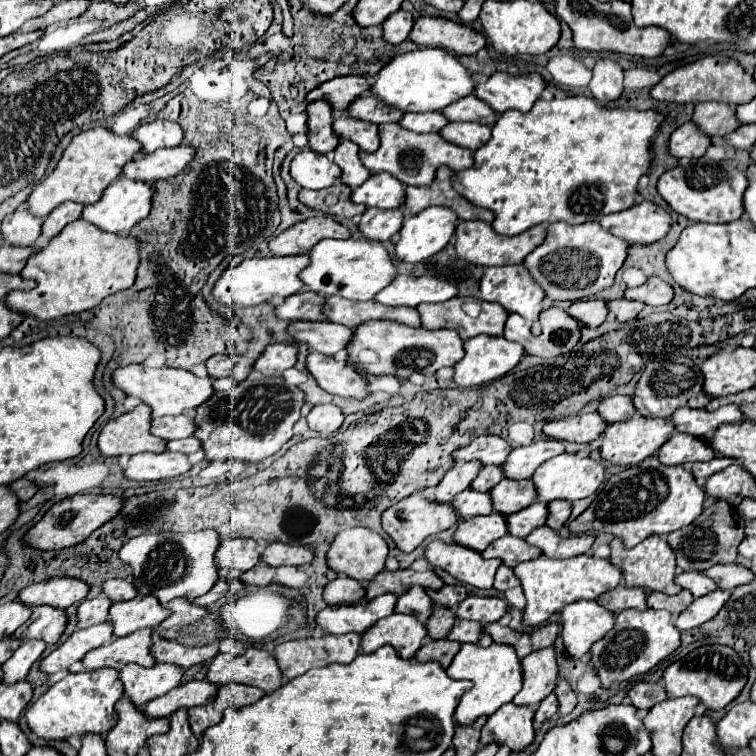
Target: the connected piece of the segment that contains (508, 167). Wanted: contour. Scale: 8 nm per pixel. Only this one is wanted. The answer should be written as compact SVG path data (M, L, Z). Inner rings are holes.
M567 96L537 100L527 114L509 110L493 126L491 140L475 152L475 164L453 176L453 186L461 196L481 208L495 212L493 230L505 236L521 234L543 222L565 220L585 224L605 214L627 210L635 204L637 184L651 166L651 140L663 122L655 110L603 108L587 96Z

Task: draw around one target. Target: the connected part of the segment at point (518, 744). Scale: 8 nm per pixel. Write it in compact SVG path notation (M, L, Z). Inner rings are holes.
M503 704L481 732L481 748L487 744L507 744L511 752L525 750L535 738L533 708Z

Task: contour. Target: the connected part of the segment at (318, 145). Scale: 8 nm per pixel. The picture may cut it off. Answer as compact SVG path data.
M317 100L307 106L309 144L311 144L311 150L319 154L327 154L339 146L339 136L333 132L331 110L333 110L331 104L327 104L325 100Z

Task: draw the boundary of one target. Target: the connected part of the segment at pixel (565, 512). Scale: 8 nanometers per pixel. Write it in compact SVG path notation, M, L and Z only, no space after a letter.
M553 500L553 502L547 504L547 508L549 508L549 514L547 514L545 526L553 528L553 530L559 530L571 514L571 504L567 500Z

